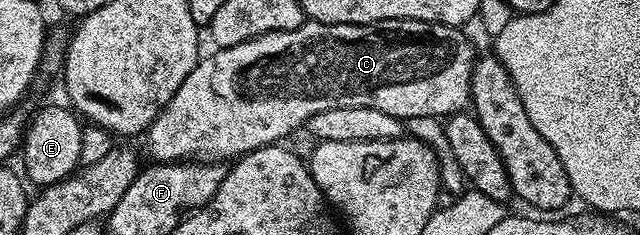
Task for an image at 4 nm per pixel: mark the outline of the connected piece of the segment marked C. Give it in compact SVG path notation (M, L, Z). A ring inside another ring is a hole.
M385 19L375 23L316 23L303 21L299 27L291 31L273 31L255 39L244 41L240 45L218 47L210 56L199 58L197 65L184 77L184 85L176 89L172 101L164 105L164 109L152 121L152 125L144 132L146 151L151 155L154 163L176 163L179 161L227 161L235 157L247 155L261 147L277 144L285 135L293 133L297 127L301 128L312 116L324 109L336 109L348 105L368 105L368 109L381 109L384 113L392 113L392 117L405 120L410 117L428 117L437 115L449 117L465 112L471 106L470 82L476 52L472 44L466 40L465 30L449 27L443 23L425 23L415 19Z

